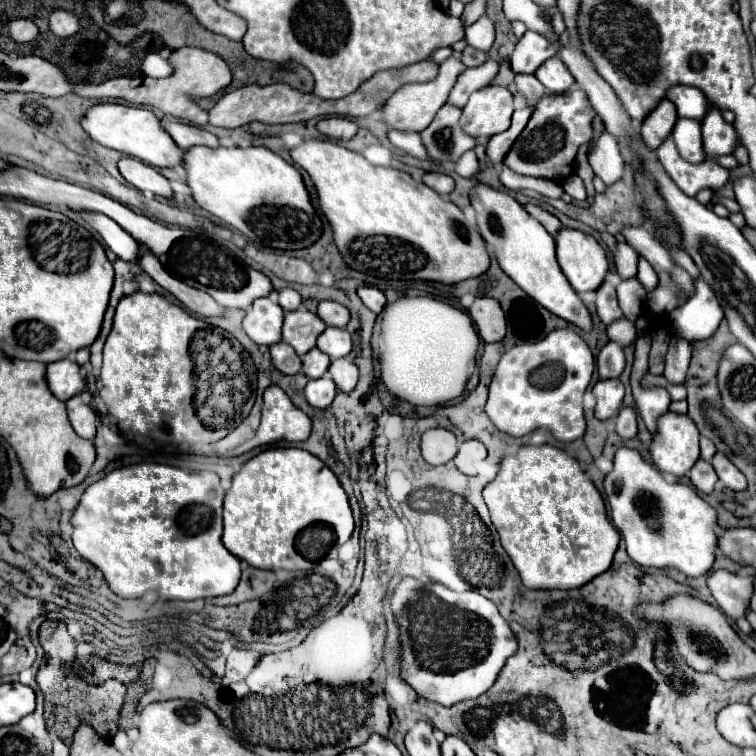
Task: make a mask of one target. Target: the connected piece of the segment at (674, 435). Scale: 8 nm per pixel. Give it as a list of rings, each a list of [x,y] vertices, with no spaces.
[[[666,412],[666,416],[658,420],[658,432],[650,446],[656,468],[676,478],[686,476],[700,458],[698,438],[698,428],[688,416]]]

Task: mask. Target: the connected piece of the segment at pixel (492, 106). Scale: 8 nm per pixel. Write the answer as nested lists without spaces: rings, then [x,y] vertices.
[[[490,84],[470,96],[468,104],[462,108],[460,128],[472,138],[486,140],[510,128],[512,112],[514,98],[510,90]]]

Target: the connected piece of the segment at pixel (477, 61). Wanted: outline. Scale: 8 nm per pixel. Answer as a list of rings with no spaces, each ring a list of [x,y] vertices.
[[[466,46],[466,50],[462,52],[462,62],[466,66],[478,66],[486,61],[486,54],[479,52],[472,46]]]

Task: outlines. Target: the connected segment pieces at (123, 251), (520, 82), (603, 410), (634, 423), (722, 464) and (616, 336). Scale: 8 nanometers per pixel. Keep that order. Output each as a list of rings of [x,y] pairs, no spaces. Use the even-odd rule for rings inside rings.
[[[80,214],[96,232],[100,232],[100,236],[104,238],[106,246],[124,262],[138,262],[140,258],[140,246],[138,242],[128,234],[122,232],[122,228],[118,228],[118,224],[114,224],[114,220],[110,220],[108,216],[102,214]]]
[[[516,74],[516,86],[528,106],[534,106],[534,102],[546,94],[546,88],[538,82],[534,74]]]
[[[600,380],[594,388],[592,394],[596,396],[596,408],[594,408],[594,416],[598,420],[608,420],[612,418],[618,408],[622,406],[622,398],[624,398],[624,386],[620,380]]]
[[[624,406],[616,418],[616,432],[624,438],[634,438],[638,434],[638,420],[632,406]]]
[[[716,452],[716,456],[712,458],[712,466],[718,474],[718,478],[734,492],[742,492],[746,490],[746,478],[744,474],[722,454],[722,452]]]
[[[622,318],[622,320],[618,320],[618,324],[610,324],[608,326],[608,336],[612,340],[618,340],[624,346],[628,346],[636,338],[636,328],[634,328],[634,324],[630,320]]]

